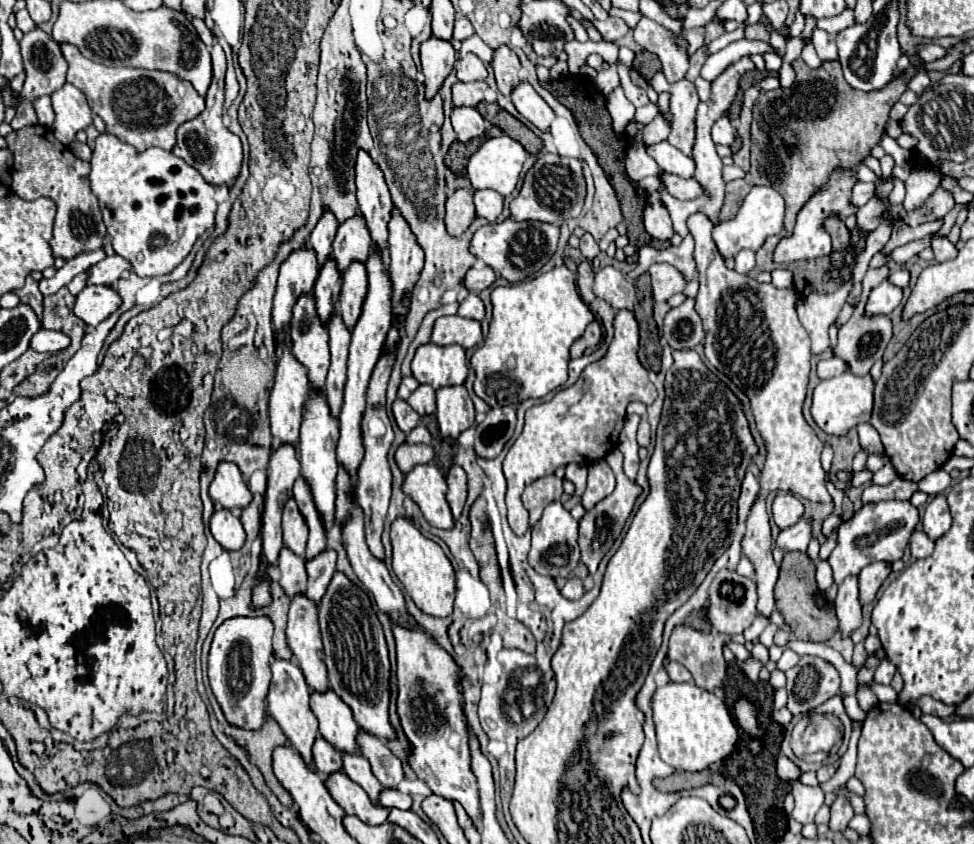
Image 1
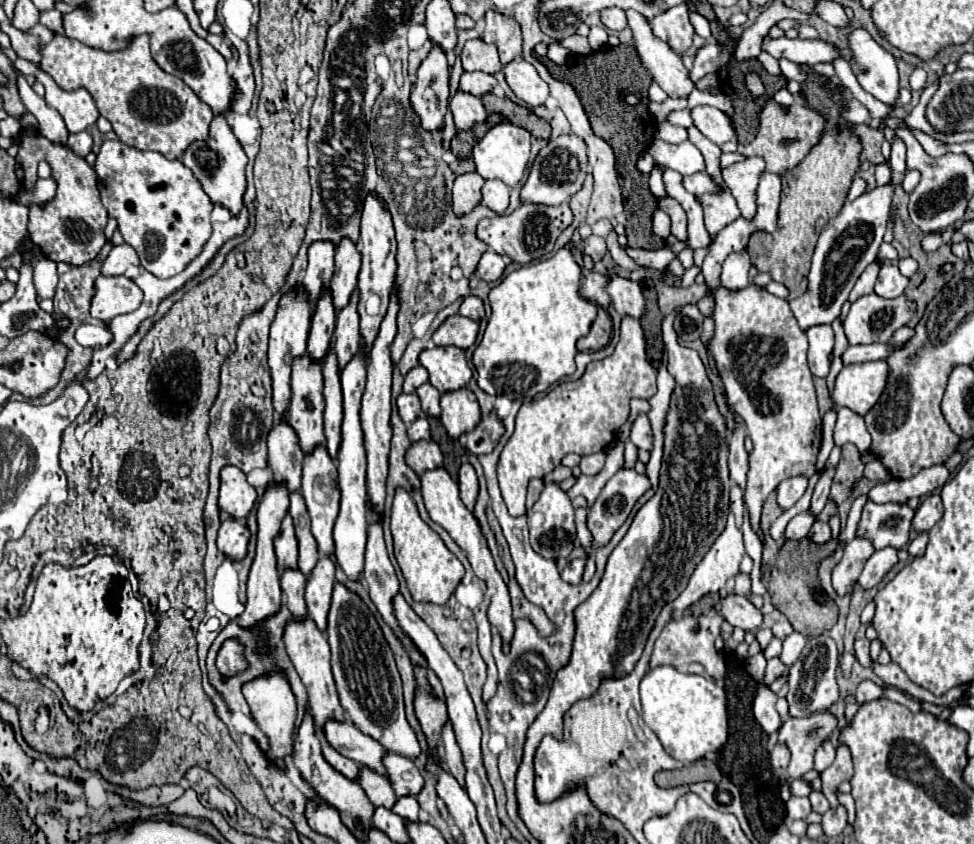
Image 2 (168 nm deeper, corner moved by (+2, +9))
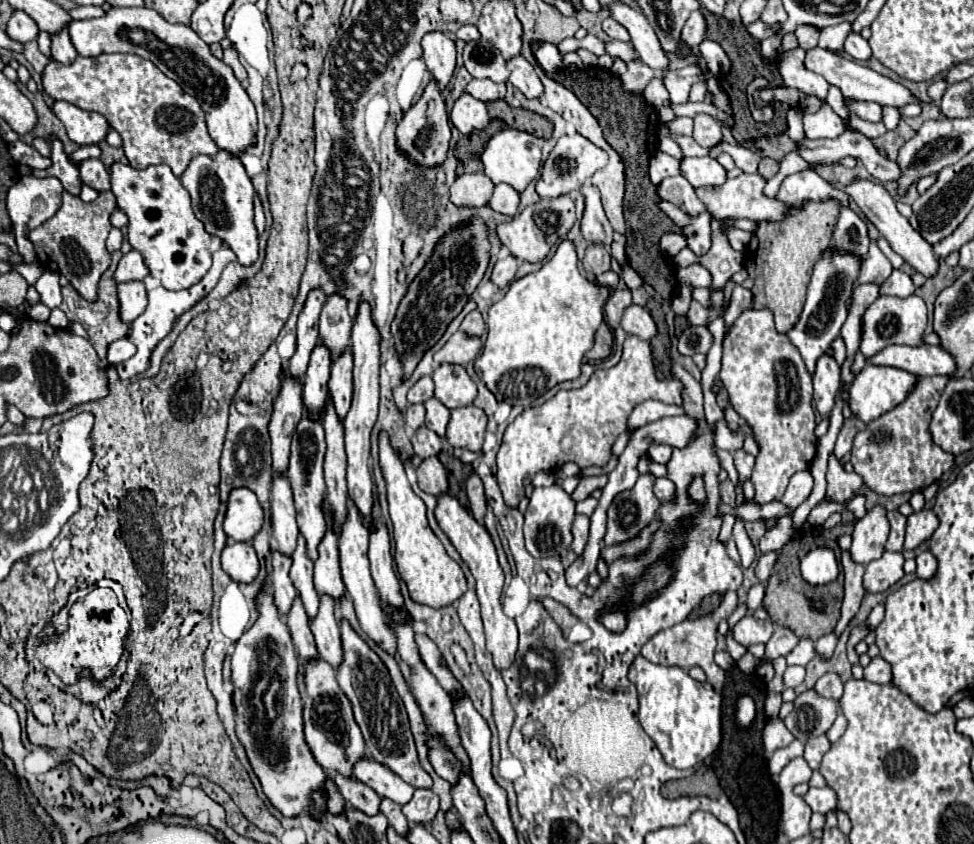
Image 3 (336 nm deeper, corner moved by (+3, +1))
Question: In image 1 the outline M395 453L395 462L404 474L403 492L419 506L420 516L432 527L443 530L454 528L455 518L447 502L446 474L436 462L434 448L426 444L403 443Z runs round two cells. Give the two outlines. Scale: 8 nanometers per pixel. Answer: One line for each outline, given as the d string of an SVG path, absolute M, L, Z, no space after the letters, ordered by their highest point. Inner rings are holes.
M403 443L395 453L395 462L404 475L418 465L436 461L434 448L426 444Z
M438 462L418 465L404 475L403 492L419 506L420 516L430 526L450 530L455 518L447 502L448 485Z

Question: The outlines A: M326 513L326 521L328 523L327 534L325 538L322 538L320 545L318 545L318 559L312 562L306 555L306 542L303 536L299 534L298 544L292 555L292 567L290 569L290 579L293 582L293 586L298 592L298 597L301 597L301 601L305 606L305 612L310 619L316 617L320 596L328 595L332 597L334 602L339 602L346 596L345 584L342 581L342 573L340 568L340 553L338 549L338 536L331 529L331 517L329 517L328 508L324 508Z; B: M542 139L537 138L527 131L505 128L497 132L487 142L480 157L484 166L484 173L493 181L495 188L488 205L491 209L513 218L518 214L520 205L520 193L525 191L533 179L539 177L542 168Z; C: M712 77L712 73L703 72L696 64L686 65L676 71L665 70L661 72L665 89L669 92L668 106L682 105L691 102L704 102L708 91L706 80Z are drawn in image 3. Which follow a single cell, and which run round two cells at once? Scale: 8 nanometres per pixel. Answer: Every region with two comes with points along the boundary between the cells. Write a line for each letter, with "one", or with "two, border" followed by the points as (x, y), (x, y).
A: two, border (314, 562), (313, 585), (320, 595)
B: two, border (495, 184), (506, 182), (519, 194)
C: two, border (705, 80), (695, 82), (691, 86), (689, 100)

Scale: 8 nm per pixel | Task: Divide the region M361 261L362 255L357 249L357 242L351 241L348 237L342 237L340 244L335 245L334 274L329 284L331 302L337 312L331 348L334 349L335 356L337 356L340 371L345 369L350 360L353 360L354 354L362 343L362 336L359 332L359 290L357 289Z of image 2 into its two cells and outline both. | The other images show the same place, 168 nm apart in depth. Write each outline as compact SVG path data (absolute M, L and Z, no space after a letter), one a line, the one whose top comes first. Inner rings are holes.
M342 237L340 244L335 245L335 267L329 288L331 302L339 312L349 304L351 293L358 286L359 270L362 255L357 249L357 242Z
M357 288L351 293L349 304L337 312L335 331L331 348L335 351L338 359L339 370L345 369L346 364L353 360L358 351L362 339L359 332L359 290Z

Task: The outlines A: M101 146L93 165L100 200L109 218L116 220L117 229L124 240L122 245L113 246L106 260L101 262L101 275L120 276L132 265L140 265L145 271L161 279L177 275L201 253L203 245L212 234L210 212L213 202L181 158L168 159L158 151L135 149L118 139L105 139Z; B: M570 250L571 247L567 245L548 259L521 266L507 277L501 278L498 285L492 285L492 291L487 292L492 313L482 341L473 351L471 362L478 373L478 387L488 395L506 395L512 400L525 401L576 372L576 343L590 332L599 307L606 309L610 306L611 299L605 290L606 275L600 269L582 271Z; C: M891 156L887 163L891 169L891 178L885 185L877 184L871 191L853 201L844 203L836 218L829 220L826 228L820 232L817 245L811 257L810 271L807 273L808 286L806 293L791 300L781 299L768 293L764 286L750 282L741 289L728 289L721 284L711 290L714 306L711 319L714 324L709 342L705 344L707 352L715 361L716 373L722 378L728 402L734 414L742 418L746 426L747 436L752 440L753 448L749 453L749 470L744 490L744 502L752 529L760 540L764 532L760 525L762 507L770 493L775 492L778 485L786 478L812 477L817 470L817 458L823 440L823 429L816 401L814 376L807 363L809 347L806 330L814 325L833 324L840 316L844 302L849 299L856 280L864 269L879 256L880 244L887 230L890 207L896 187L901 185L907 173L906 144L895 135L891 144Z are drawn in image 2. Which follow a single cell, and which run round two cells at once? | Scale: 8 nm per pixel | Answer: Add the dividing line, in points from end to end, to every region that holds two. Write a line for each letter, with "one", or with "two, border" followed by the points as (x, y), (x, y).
A: two, border (124, 243), (128, 244), (135, 251), (140, 264)
B: two, border (583, 271), (579, 287), (580, 293), (599, 306)
C: two, border (789, 300), (790, 312), (797, 321), (797, 325), (804, 332)

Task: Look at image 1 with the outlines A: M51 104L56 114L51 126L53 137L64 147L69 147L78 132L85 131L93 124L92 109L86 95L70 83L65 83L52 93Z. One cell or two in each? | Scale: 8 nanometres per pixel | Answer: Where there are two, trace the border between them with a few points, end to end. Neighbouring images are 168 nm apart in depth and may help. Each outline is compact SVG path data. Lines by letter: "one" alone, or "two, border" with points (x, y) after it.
A: one

